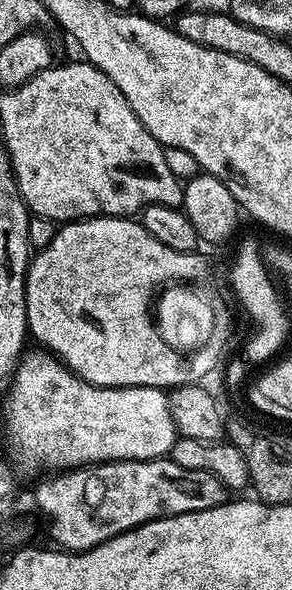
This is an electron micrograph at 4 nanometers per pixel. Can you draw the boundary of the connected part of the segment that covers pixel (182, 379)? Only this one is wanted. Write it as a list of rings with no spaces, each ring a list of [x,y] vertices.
[[[87,217],[79,221],[71,221],[62,224],[57,230],[55,239],[46,249],[40,250],[30,260],[29,274],[27,275],[27,319],[29,320],[29,333],[37,336],[39,340],[46,341],[50,350],[56,351],[66,365],[84,381],[90,381],[93,385],[111,385],[118,389],[123,387],[135,387],[142,385],[145,389],[159,389],[168,391],[175,385],[191,385],[197,383],[197,373],[204,373],[207,378],[214,372],[217,364],[223,361],[220,353],[205,353],[205,357],[193,357],[193,361],[181,361],[181,357],[173,357],[173,348],[160,338],[155,324],[155,317],[151,310],[155,305],[155,298],[159,290],[166,287],[171,277],[183,277],[187,281],[197,281],[208,271],[209,265],[205,262],[204,252],[188,253],[187,251],[171,251],[164,243],[159,243],[147,231],[140,220],[127,217]]]

